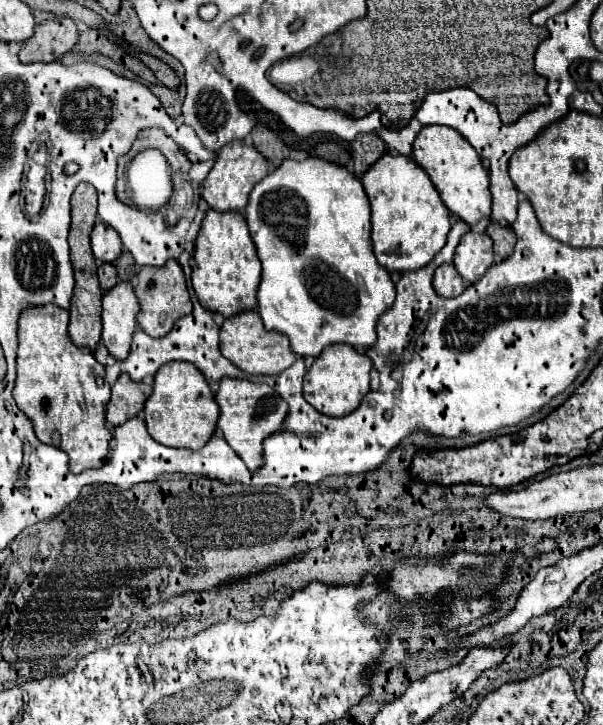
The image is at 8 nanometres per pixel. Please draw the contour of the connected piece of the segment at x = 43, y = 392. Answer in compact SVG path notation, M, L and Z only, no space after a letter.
M57 305L31 307L21 315L19 323L19 349L17 349L17 381L13 389L13 397L17 407L33 421L35 435L41 443L53 445L67 453L69 471L75 475L85 469L97 469L109 459L109 441L113 433L105 419L105 405L111 397L111 385L105 381L105 367L89 353L85 347L75 347L67 333L69 311L59 309Z

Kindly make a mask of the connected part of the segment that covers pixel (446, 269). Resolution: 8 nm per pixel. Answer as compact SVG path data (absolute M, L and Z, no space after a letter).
M451 263L437 267L435 277L433 277L433 287L441 297L457 297L465 291L465 283L463 283L461 275L457 273L455 265L451 265Z

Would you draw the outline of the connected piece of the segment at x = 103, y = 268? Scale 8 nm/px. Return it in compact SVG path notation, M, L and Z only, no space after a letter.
M101 263L97 275L99 275L99 281L101 281L101 289L103 289L103 291L109 291L109 289L115 287L117 281L119 281L119 279L117 279L117 271L115 271L115 267L113 267L111 263Z

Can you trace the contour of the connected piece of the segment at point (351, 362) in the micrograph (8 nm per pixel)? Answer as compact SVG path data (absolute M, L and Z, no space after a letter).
M329 345L325 347L325 353L321 353L321 357L317 357L307 371L303 383L303 397L323 415L345 417L353 413L353 409L357 409L361 399L369 391L371 367L371 359L357 353L351 345Z

